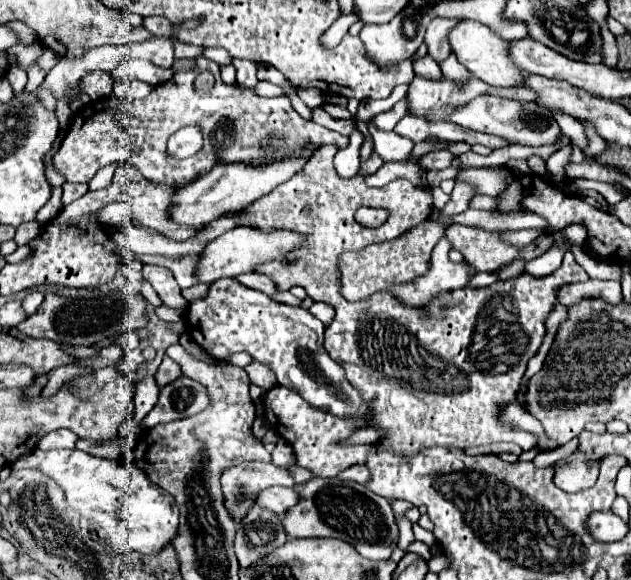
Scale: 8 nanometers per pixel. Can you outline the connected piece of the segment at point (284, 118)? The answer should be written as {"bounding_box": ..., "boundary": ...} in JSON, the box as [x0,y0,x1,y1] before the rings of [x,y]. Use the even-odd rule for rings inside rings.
{"bounding_box":[55,56,345,186],"boundary":[[[205,56],[195,58],[195,70],[187,70],[187,72],[175,72],[167,82],[157,84],[149,96],[145,96],[143,100],[127,100],[121,102],[115,96],[109,98],[101,98],[101,100],[93,100],[85,106],[81,106],[75,114],[73,114],[73,122],[69,128],[69,134],[65,136],[61,150],[55,154],[55,166],[57,170],[67,178],[67,182],[89,182],[99,168],[111,164],[111,162],[133,162],[151,182],[161,182],[161,184],[169,184],[169,186],[187,186],[193,180],[197,180],[199,176],[203,176],[205,172],[209,172],[217,162],[269,162],[269,158],[283,158],[289,156],[293,152],[299,152],[299,148],[307,142],[313,144],[337,144],[341,148],[345,148],[345,136],[327,130],[311,120],[301,118],[293,108],[289,98],[279,96],[279,98],[259,98],[255,96],[253,90],[241,90],[235,84],[223,84],[219,78],[219,72],[215,70],[215,86],[211,92],[201,94],[193,88],[193,80],[195,76],[203,70],[203,62],[213,62],[207,60]],[[187,124],[199,124],[205,136],[205,144],[203,148],[187,158],[187,160],[173,160],[167,154],[167,140],[173,132],[177,132],[181,126]]]}

